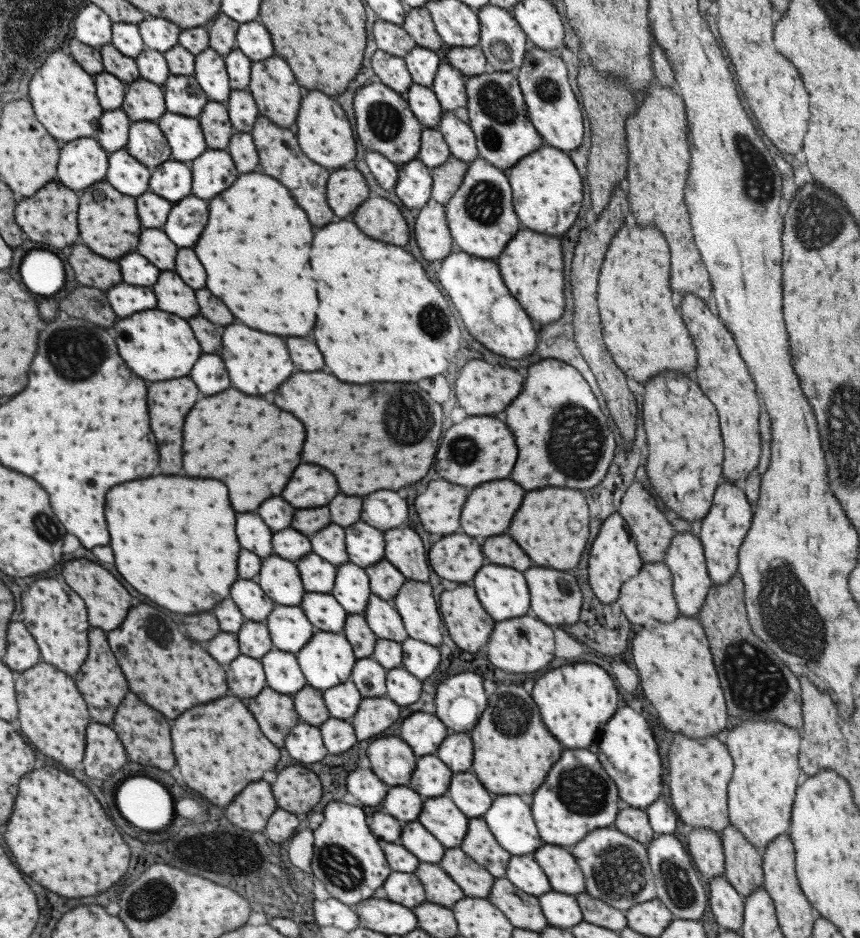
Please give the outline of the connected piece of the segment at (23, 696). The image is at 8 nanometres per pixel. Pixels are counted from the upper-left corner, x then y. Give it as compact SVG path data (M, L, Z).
M35 664L17 676L15 696L19 730L27 736L27 740L65 768L75 768L83 759L83 732L89 716L73 680L49 664Z

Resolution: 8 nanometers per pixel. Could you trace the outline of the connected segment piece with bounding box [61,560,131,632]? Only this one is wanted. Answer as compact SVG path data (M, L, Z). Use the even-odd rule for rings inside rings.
M73 560L63 566L61 574L63 574L65 582L79 594L79 598L83 598L85 608L87 608L89 626L109 632L121 624L121 620L125 618L125 614L131 606L131 598L125 592L125 588L105 568L101 568L89 560Z

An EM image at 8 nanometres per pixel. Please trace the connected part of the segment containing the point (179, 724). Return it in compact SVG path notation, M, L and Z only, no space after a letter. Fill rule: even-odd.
M233 696L193 706L171 724L171 746L183 782L215 806L227 806L249 782L277 764L279 750L259 732L249 710Z

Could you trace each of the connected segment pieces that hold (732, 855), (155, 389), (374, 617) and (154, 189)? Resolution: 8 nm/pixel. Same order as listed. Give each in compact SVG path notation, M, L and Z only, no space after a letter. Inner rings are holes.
M727 823L721 829L724 875L733 889L746 897L757 887L762 886L762 853L753 847L737 830Z
M185 376L179 380L165 380L161 384L147 386L147 412L149 412L149 426L157 442L159 452L159 470L161 474L177 474L181 470L181 426L187 410L197 400L197 388Z
M369 595L363 615L376 639L400 643L408 638L399 613L390 602L381 600L379 596Z
M171 158L151 169L148 189L153 194L176 203L190 195L191 173L189 165Z

